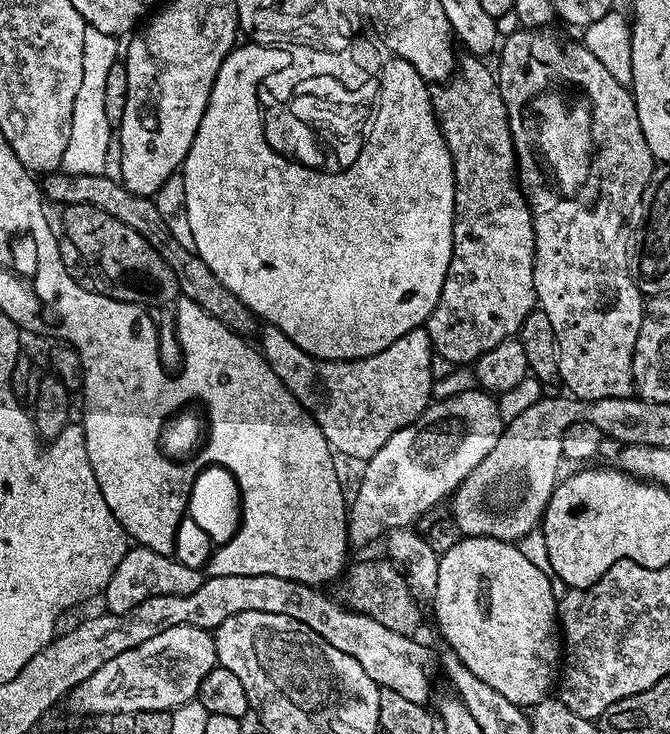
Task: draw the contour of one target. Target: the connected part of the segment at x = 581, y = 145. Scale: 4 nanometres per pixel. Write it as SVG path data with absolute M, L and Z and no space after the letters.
M521 26L521 27L519 27L519 28L517 28L517 30L516 30L516 32L515 32L515 33L514 33L514 34L510 34L510 35L509 35L509 36L505 36L505 37L503 37L503 40L502 40L502 43L501 43L501 44L500 44L500 45L499 45L499 48L498 48L498 53L499 53L499 52L500 52L500 65L498 65L498 66L497 66L497 65L495 65L495 68L494 68L494 71L495 71L495 74L496 74L496 81L497 81L497 82L498 82L498 86L499 86L499 87L500 87L500 93L501 93L501 94L502 94L502 102L506 102L506 114L507 114L507 115L508 115L508 125L509 125L509 126L510 126L510 134L511 134L511 135L512 135L512 141L513 141L513 142L514 142L514 150L515 150L515 151L516 151L516 171L517 171L517 173L518 173L518 183L519 183L519 186L520 186L520 190L521 190L521 192L523 192L523 194L524 194L524 198L525 198L525 200L527 200L527 202L528 202L528 208L529 208L529 210L530 210L530 211L531 211L531 212L532 212L532 214L533 214L533 218L532 218L532 229L533 229L533 230L534 230L534 246L535 246L535 247L536 247L536 249L535 249L535 250L534 250L534 266L533 266L533 267L532 267L532 269L533 269L533 270L534 270L534 290L535 290L535 291L536 291L536 299L537 299L537 301L538 301L538 308L539 308L539 311L541 311L541 312L544 312L544 313L545 313L545 314L546 314L546 318L550 318L550 326L554 326L554 338L555 338L555 339L556 339L556 349L557 349L557 350L558 350L558 370L559 370L559 371L560 371L560 384L561 384L561 385L563 385L563 387L565 387L565 386L566 386L566 387L568 387L568 388L569 388L569 389L568 389L568 388L565 388L565 389L567 389L567 391L568 391L568 392L569 392L569 393L571 393L571 395L572 395L572 396L573 396L573 397L575 397L575 399L577 399L577 400L586 400L586 401L590 401L590 400L601 400L601 399L602 399L602 398L629 398L629 397L631 397L631 396L632 396L632 395L633 395L633 392L634 392L634 385L633 385L633 383L632 383L632 355L633 355L633 354L634 354L634 342L635 342L635 341L636 341L636 339L637 339L637 338L638 338L638 330L639 330L639 329L640 329L640 328L641 328L641 326L643 326L643 324L644 324L644 321L645 321L645 319L646 319L646 300L645 300L645 297L644 297L644 296L643 296L643 295L642 295L642 293L641 293L641 290L640 290L640 287L639 287L639 286L637 286L637 284L636 284L636 280L635 280L635 279L634 279L634 278L633 278L633 276L632 276L632 264L631 264L631 263L630 263L630 248L629 248L629 252L628 252L628 243L630 243L630 242L631 242L631 240L632 240L632 243L633 243L633 240L634 240L634 233L635 233L635 232L636 232L636 231L637 231L637 228L638 228L638 213L639 213L639 212L640 212L640 211L641 211L641 208L642 208L642 205L643 205L643 203L644 203L644 191L645 191L645 190L646 190L646 186L647 186L647 185L648 185L648 183L649 183L649 182L650 182L650 178L651 178L651 177L652 177L652 170L653 170L653 167L654 167L654 161L653 161L653 158L652 158L652 151L651 151L651 150L650 150L650 146L646 146L646 134L642 134L642 126L641 126L641 125L640 125L640 123L639 123L639 122L638 122L638 110L637 110L637 109L636 109L636 99L635 99L635 98L634 98L634 97L632 97L632 94L631 94L631 91L630 91L630 88L629 88L629 86L626 86L626 85L623 85L623 84L621 84L621 82L618 82L618 81L617 81L617 79L615 79L615 78L614 78L614 77L613 77L613 75L611 75L611 74L610 74L610 73L609 73L609 71L607 71L607 70L606 70L606 69L605 69L605 67L604 67L604 66L602 66L602 63L600 63L600 62L598 62L598 60L597 60L597 59L596 59L596 58L595 58L595 56L594 56L594 54L592 54L592 53L591 53L591 52L590 52L590 50L589 50L589 49L588 49L588 48L587 48L587 46L586 46L586 45L585 45L585 44L584 44L584 43L583 43L583 42L577 42L577 44L563 44L563 42L562 42L562 41L560 41L560 40L559 40L559 38L558 38L558 37L556 37L556 36L555 36L555 34L554 34L554 33L552 33L552 32L548 32L548 31L552 31L552 30L545 30L545 29L544 29L544 28L543 28L543 27L540 27L540 26Z

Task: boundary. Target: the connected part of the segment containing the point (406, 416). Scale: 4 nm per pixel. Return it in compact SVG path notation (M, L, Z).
M271 326L259 329L259 340L259 351L270 370L318 422L326 442L341 457L367 462L398 430L414 423L432 400L433 351L427 327L410 330L398 342L390 342L386 350L357 360L319 360Z

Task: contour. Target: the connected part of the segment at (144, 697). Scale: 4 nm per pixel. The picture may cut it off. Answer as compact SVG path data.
M189 624L170 626L170 630L154 634L154 638L146 638L142 646L110 658L106 666L94 670L86 682L68 693L66 704L76 712L89 712L92 716L181 708L199 697L202 678L217 666L216 637L209 629Z

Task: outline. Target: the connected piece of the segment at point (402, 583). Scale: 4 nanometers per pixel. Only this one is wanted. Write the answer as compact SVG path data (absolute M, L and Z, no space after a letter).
M384 558L354 564L347 569L338 593L343 603L354 612L374 618L394 633L415 637L422 624L422 610L419 606L421 603L413 595L412 588L401 569Z

